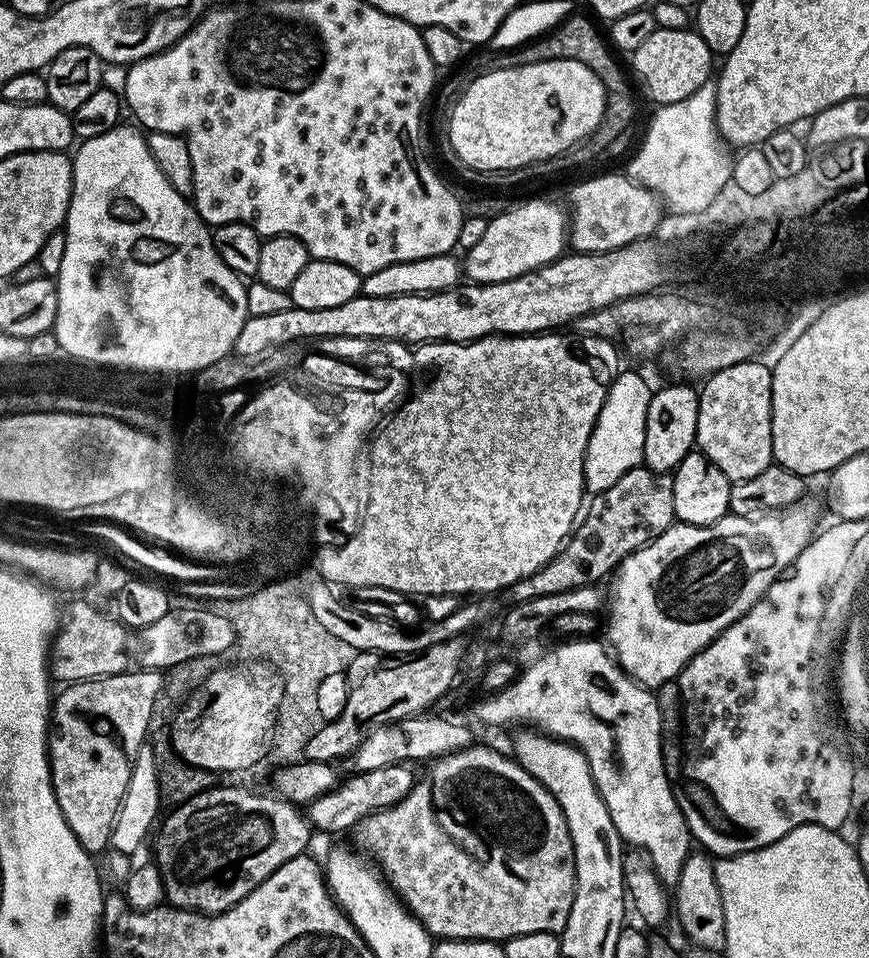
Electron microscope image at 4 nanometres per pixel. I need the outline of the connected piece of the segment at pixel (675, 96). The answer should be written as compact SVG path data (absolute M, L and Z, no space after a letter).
M691 27L682 30L657 28L650 38L646 38L646 42L642 42L642 46L638 46L636 52L631 53L630 60L657 105L673 104L682 102L682 98L690 98L690 94L694 94L698 86L709 83L713 75L714 54Z

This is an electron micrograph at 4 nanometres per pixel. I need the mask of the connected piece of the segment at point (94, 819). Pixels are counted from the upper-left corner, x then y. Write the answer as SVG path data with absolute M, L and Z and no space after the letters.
M136 671L69 683L65 687L68 689L61 696L59 693L55 697L50 713L48 765L52 771L54 794L74 838L78 838L80 845L90 854L103 853L109 847L112 827L130 782L134 754L149 739L148 727L152 724L152 711L164 688L163 671Z

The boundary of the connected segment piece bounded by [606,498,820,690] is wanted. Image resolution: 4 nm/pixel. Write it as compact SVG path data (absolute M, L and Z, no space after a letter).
M805 498L783 510L753 517L729 514L706 526L673 522L645 548L627 556L611 577L612 590L606 601L607 643L614 649L616 663L622 671L649 690L657 690L667 680L675 681L694 654L747 614L768 593L768 587L796 561L798 554L806 550L817 531L819 516L819 506L811 498Z

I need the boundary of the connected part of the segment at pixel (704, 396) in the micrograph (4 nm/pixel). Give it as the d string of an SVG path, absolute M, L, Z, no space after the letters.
M756 358L743 360L729 368L713 372L703 381L704 388L699 389L698 430L696 431L696 448L704 457L730 481L749 480L754 474L762 474L772 459L772 370L766 363L759 364Z

